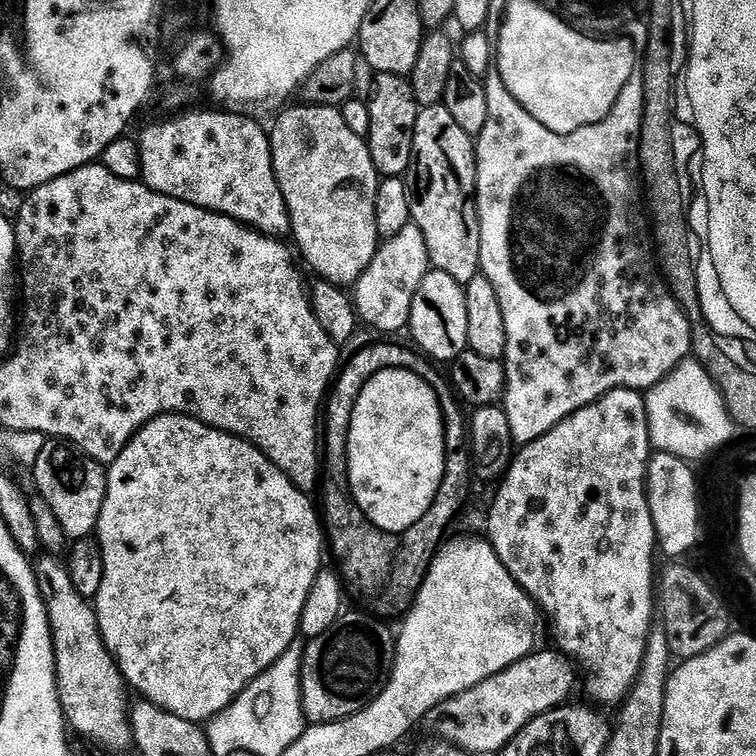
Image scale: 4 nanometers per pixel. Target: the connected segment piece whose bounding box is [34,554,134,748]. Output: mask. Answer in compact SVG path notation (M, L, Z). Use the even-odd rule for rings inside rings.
M41 555L34 567L40 593L48 605L48 620L52 624L56 689L65 721L73 733L78 732L96 744L105 744L108 748L131 745L134 739L128 700L130 692L116 659L104 645L95 607L81 595L61 557Z

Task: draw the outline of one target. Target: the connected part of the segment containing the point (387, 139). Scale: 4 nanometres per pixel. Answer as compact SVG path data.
M382 73L375 77L376 85L368 100L370 110L370 130L367 134L370 158L376 171L384 178L404 178L412 164L412 147L414 146L414 122L418 122L420 104L412 89L408 76Z

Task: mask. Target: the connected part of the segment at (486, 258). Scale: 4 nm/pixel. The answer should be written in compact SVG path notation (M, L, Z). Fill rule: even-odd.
M494 86L488 88L488 117L486 126L482 134L476 140L476 198L474 201L474 211L480 219L480 271L483 276L490 278L494 282L494 290L498 290L498 302L502 302L502 318L506 322L506 350L504 351L504 373L508 379L508 385L504 388L504 398L502 407L506 418L510 418L510 434L517 445L523 446L542 438L558 422L562 422L568 416L575 414L579 408L585 408L587 404L592 404L596 400L602 399L607 392L613 392L619 388L635 388L637 390L647 390L653 388L662 378L666 378L684 360L689 359L692 352L692 323L688 321L687 314L684 313L683 306L676 300L672 289L668 287L668 281L658 263L658 252L654 247L654 232L650 227L650 216L646 211L646 192L642 187L642 169L640 167L640 130L644 126L643 115L628 112L625 116L613 114L606 117L606 122L598 124L596 128L584 128L577 130L573 127L571 132L554 130L548 124L544 124L532 110L526 108L526 102L516 100L510 93L504 91L503 87Z

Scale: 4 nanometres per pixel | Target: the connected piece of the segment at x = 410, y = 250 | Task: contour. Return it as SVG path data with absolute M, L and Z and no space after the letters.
M407 224L402 234L383 241L376 249L376 257L364 271L364 277L354 285L354 303L363 323L365 320L380 332L403 333L408 327L414 294L429 270L426 238L422 238L422 230L418 230L416 224Z

